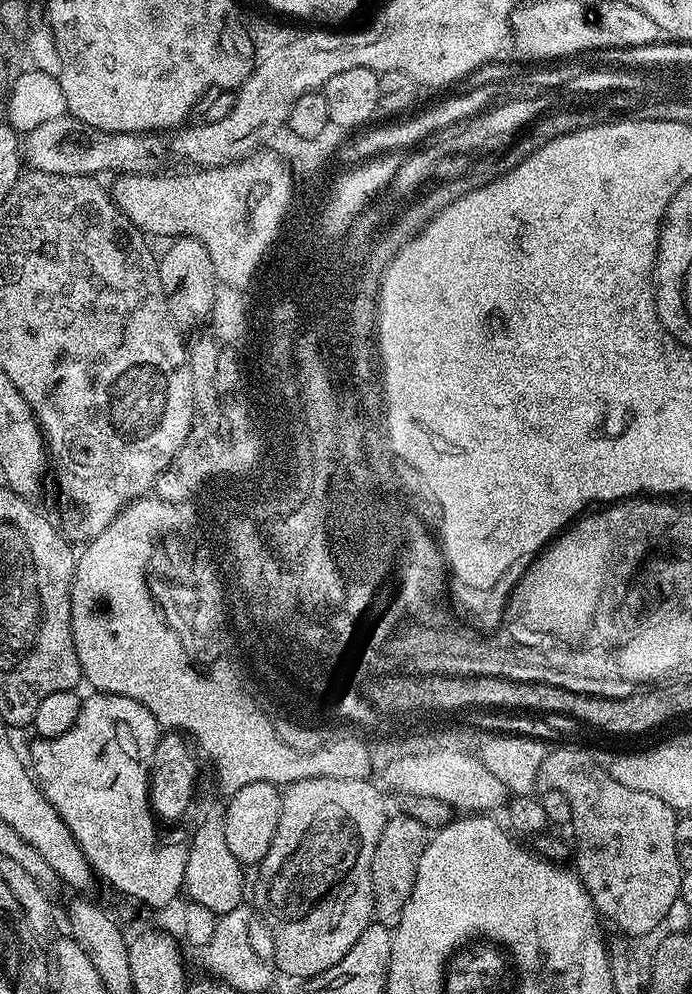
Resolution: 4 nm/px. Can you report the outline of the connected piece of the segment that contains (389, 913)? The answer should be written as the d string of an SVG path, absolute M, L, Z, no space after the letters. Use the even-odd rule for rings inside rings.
M389 815L386 826L382 826L382 838L374 846L374 862L370 862L370 878L374 886L373 921L387 928L394 929L402 922L402 910L410 902L414 882L418 878L418 862L430 839L430 831L416 816Z

